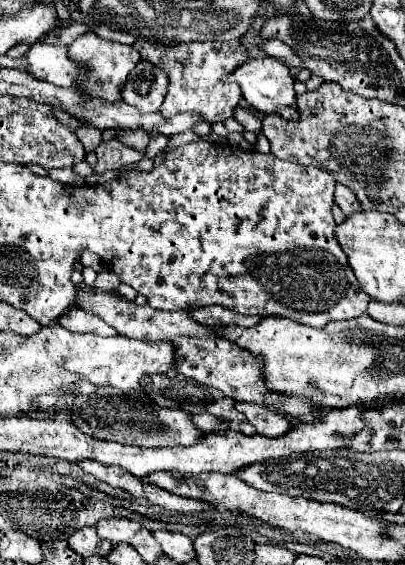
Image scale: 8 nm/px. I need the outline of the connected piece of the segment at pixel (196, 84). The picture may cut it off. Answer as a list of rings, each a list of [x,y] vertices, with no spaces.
[[[140,41],[144,49],[140,53],[144,59],[150,59],[150,49],[156,49],[156,57],[152,63],[160,67],[168,79],[168,93],[164,97],[164,103],[160,107],[160,113],[168,119],[176,113],[194,113],[200,115],[208,123],[218,123],[228,117],[234,117],[234,111],[244,107],[244,97],[240,95],[240,85],[236,83],[224,83],[224,77],[230,75],[240,63],[248,61],[248,51],[242,41],[228,41],[228,43],[216,43],[216,45],[184,45],[178,43],[174,47],[162,45],[158,41]]]

